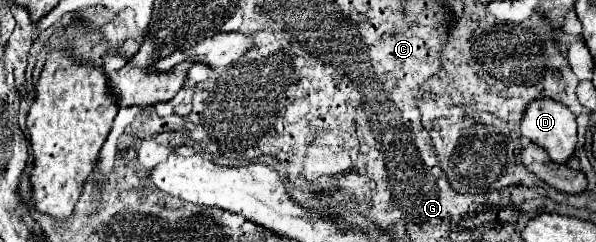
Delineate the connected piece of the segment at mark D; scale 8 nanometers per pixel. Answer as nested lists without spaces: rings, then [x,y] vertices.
[[[538,97],[524,111],[520,131],[532,143],[544,147],[552,161],[566,163],[576,147],[574,113],[550,97]]]

